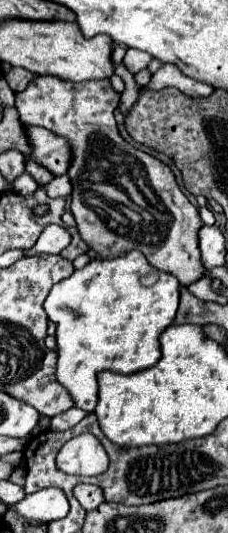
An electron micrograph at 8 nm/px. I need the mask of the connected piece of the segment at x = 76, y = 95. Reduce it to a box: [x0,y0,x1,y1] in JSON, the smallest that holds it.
[16,76,204,286]

